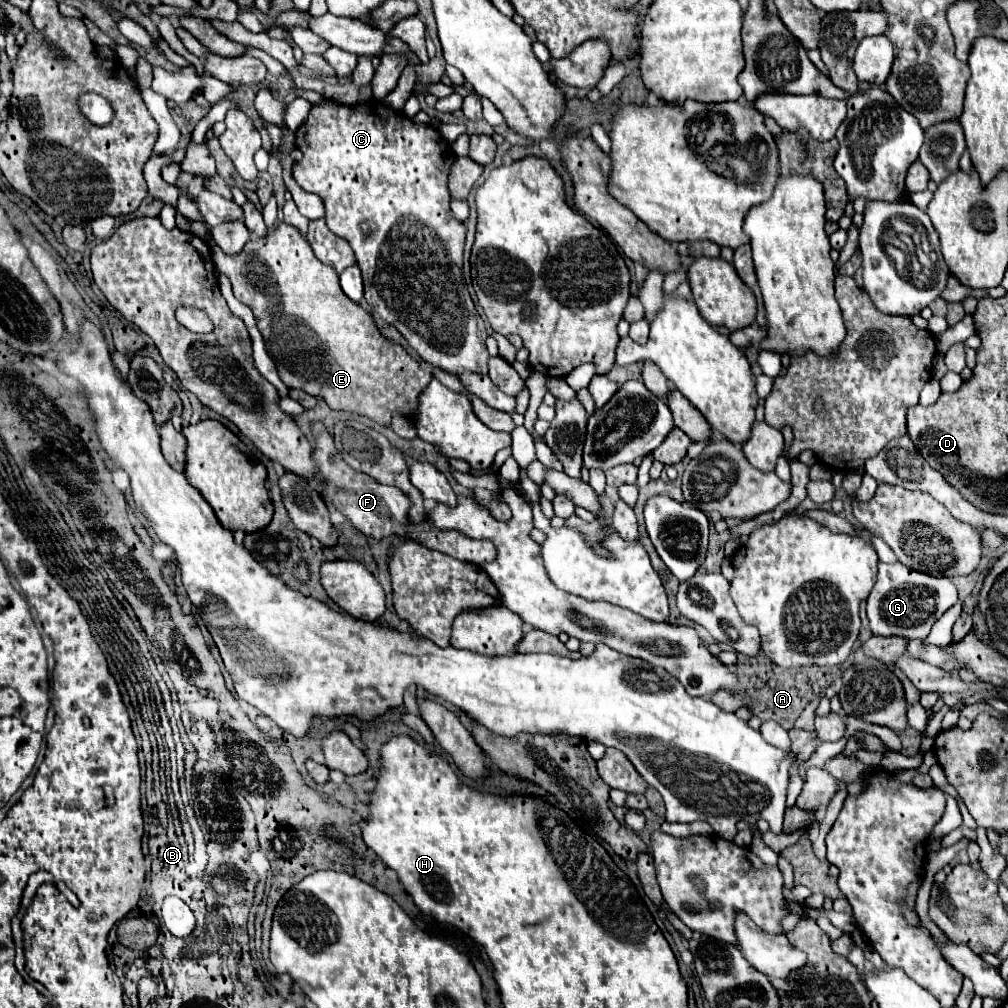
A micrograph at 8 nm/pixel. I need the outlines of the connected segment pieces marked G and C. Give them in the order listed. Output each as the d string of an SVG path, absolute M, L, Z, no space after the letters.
M878 564L878 580L868 596L868 622L870 630L876 636L902 636L924 640L930 634L930 628L942 614L952 608L958 600L956 586L948 578L928 576L916 570L910 570L904 564Z
M320 100L318 104L312 104L308 118L304 120L304 124L296 130L296 148L302 150L302 160L294 162L292 166L292 176L298 182L298 186L306 192L314 192L324 200L326 206L326 224L328 228L336 234L342 236L354 250L356 254L356 262L358 268L362 270L362 278L364 278L364 298L366 302L392 326L398 328L398 332L404 334L404 338L410 342L410 346L418 352L418 356L432 364L438 366L450 374L460 374L464 370L470 372L478 372L478 374L488 374L488 350L486 350L486 338L488 332L484 328L484 322L480 318L480 314L476 312L476 306L470 298L470 292L464 284L464 276L462 276L462 254L464 254L464 242L466 242L466 224L456 220L452 216L450 210L450 192L448 192L448 174L450 168L456 160L456 154L452 152L450 144L440 136L438 128L430 126L430 124L416 124L412 120L408 120L402 112L396 112L392 108L388 108L384 102L380 100L366 100L354 106L336 102L336 100Z

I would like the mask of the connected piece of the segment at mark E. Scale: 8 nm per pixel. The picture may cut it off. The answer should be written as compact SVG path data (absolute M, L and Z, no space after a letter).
M282 222L272 234L260 240L250 240L236 256L212 250L212 260L216 268L230 278L234 296L254 312L256 326L288 388L300 388L306 394L326 400L332 410L362 414L380 426L390 426L394 414L402 414L414 422L418 414L418 396L432 380L432 374L426 372L398 342L382 336L372 314L354 300L348 300L338 284L336 270L314 256L310 244L296 228Z

